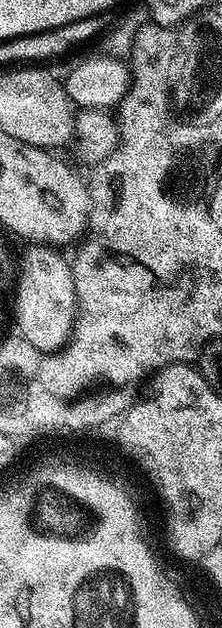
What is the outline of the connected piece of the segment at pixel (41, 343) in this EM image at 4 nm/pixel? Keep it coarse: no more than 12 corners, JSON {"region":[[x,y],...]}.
{"region":[[28,246],[16,276],[19,335],[39,352],[72,333],[72,265]]}

